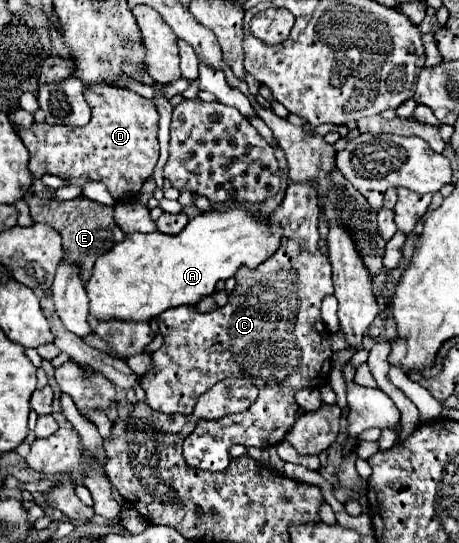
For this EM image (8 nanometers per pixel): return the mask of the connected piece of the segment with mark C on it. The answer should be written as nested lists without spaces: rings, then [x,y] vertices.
[[[288,182],[286,196],[280,206],[272,212],[272,222],[284,228],[282,244],[276,250],[276,256],[270,256],[268,262],[262,262],[256,270],[240,270],[236,276],[236,288],[228,296],[228,304],[224,308],[216,308],[214,312],[200,314],[194,306],[180,306],[168,312],[162,312],[154,318],[160,326],[160,334],[164,338],[162,346],[152,354],[152,368],[140,378],[140,386],[146,392],[146,402],[152,410],[158,412],[180,412],[192,414],[196,400],[210,390],[216,382],[228,376],[244,376],[250,378],[258,388],[256,402],[244,410],[242,414],[228,414],[218,420],[198,420],[194,432],[184,440],[184,458],[192,468],[222,472],[230,464],[228,448],[232,444],[270,448],[280,444],[288,430],[292,428],[298,404],[294,394],[300,388],[320,388],[328,384],[330,374],[330,332],[320,318],[322,300],[332,294],[332,266],[328,256],[324,256],[318,248],[318,192],[312,184],[292,184]]]

